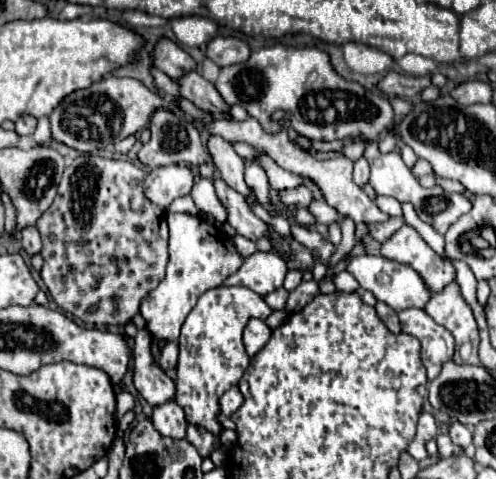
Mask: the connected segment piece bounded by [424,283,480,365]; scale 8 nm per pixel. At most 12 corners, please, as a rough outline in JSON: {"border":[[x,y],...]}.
{"border":[[456,283],[424,309],[456,339],[452,361],[480,365],[478,327]]}

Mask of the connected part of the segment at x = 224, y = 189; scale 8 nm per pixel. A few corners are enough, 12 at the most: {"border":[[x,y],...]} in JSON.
{"border":[[214,181],[228,225],[252,241],[268,237],[268,225],[252,213],[244,195]]}

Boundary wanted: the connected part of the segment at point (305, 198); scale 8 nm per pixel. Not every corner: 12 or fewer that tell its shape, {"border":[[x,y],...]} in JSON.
{"border":[[304,185],[278,191],[284,207],[308,207],[312,191]]}

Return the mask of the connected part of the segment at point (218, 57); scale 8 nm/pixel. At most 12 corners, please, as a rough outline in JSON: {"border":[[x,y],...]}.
{"border":[[214,37],[206,57],[218,67],[242,63],[250,57],[238,37]]}

